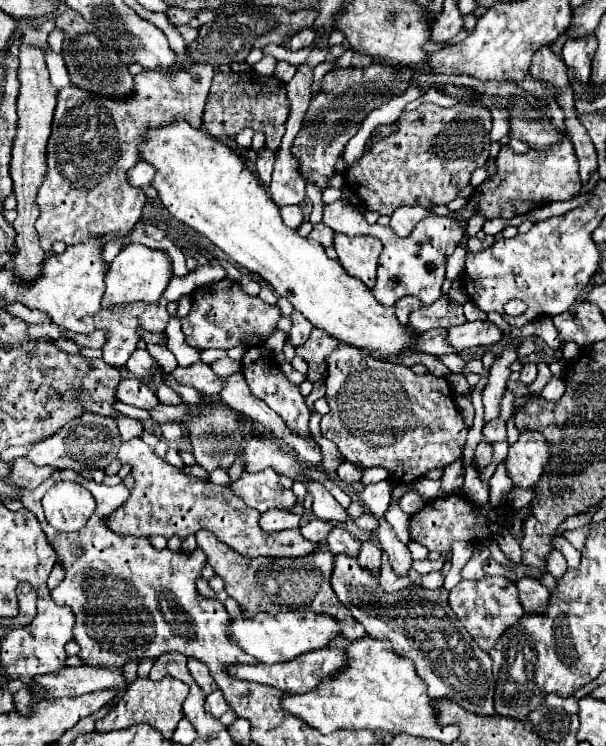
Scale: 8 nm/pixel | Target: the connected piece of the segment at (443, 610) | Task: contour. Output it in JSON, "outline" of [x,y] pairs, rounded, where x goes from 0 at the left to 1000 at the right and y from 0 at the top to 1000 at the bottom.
{"outline":[[[566,741],[553,747],[553,763],[550,763],[546,784],[550,784],[550,792],[556,795],[559,806],[602,840],[609,854],[645,859],[655,878],[672,881],[672,883],[682,886],[688,905],[708,921],[708,934],[711,937],[744,937],[754,945],[761,945],[767,953],[784,956],[784,958],[817,958],[817,950],[814,950],[817,910],[814,910],[814,902],[810,902],[810,881],[787,862],[781,862],[781,854],[771,849],[767,840],[754,840],[757,838],[754,827],[738,808],[741,792],[734,792],[728,787],[728,790],[715,790],[715,792],[708,792],[708,790],[672,792],[668,798],[665,798],[665,792],[635,795],[625,787],[625,768],[599,763],[592,757],[589,747],[576,747],[576,744],[566,744]]]}

